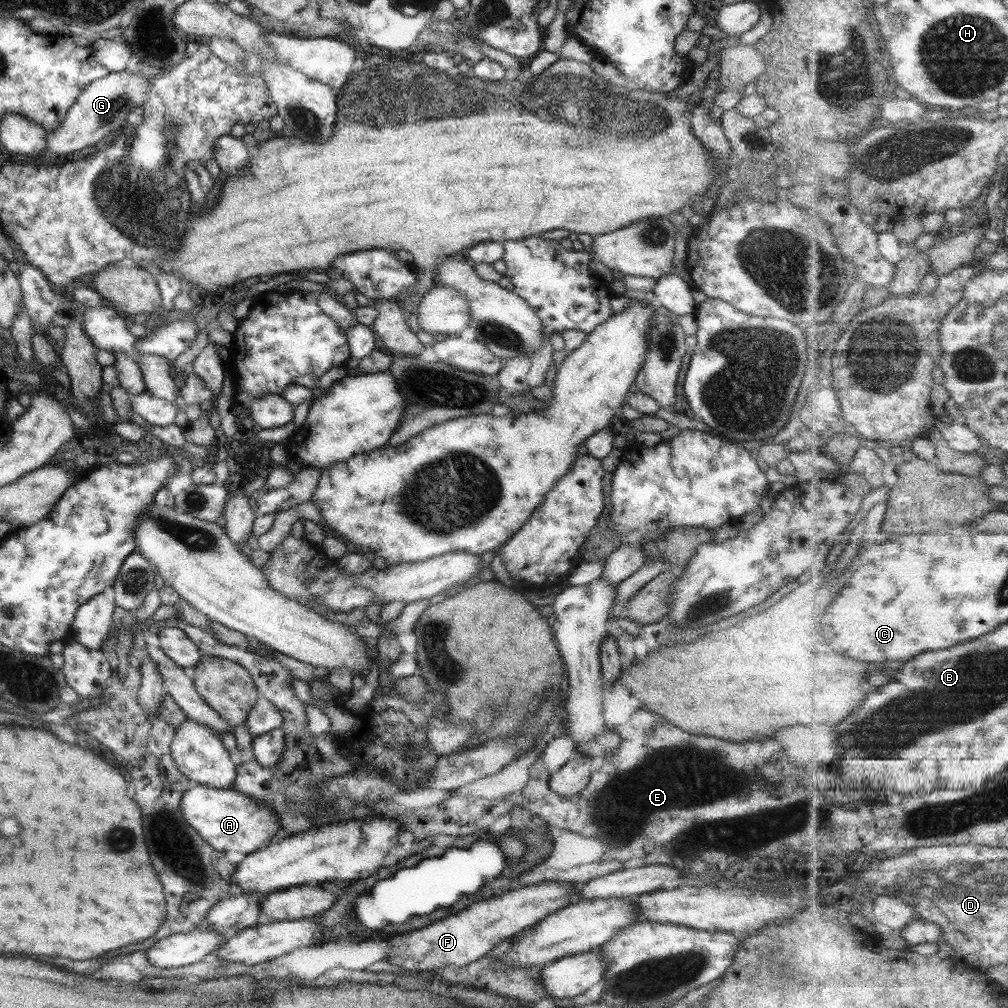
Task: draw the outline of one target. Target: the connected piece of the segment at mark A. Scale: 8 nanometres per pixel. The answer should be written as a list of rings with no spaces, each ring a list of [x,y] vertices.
[[[191,783],[182,792],[179,810],[183,820],[217,852],[233,850],[246,855],[257,849],[267,836],[277,832],[278,820],[268,806],[259,806],[252,798],[232,788],[209,788]]]

